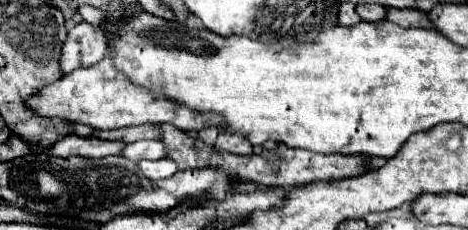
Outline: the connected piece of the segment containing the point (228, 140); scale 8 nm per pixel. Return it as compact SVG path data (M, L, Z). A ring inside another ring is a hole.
M218 134L218 138L220 138L220 150L218 150L218 140L216 140L216 144L214 144L216 152L238 154L238 156L252 154L252 144L246 138L240 138L240 134Z

